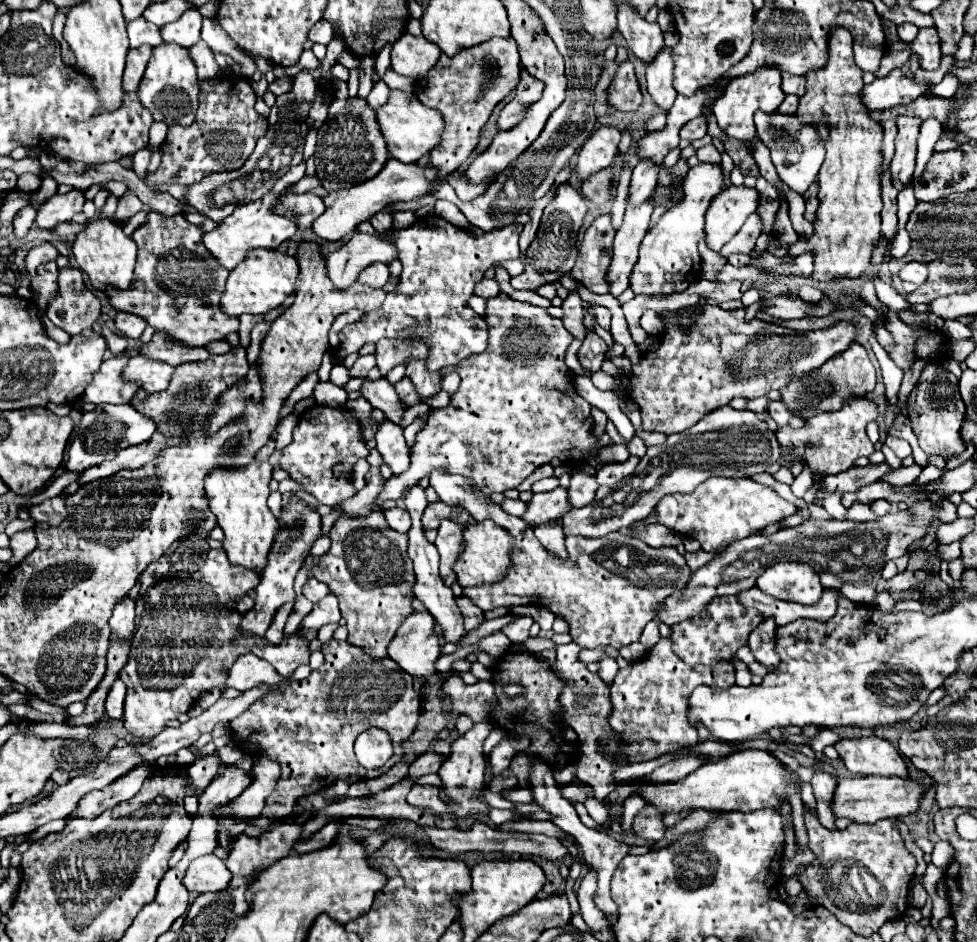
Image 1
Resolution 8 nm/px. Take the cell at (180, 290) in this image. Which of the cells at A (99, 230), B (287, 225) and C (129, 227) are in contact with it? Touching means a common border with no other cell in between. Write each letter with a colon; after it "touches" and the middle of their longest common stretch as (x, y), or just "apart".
A: touches (133, 269)
B: touches (213, 255)
C: touches (140, 224)

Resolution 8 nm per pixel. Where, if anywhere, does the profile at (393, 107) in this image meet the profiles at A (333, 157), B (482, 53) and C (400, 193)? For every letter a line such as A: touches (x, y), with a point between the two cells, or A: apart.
A: touches (382, 134)
B: touches (438, 111)
C: touches (402, 161)

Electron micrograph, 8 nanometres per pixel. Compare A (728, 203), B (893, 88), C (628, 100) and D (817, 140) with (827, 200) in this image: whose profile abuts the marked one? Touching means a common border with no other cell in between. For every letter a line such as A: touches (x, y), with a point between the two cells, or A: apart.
A: apart
B: touches (864, 100)
C: apart
D: touches (825, 141)

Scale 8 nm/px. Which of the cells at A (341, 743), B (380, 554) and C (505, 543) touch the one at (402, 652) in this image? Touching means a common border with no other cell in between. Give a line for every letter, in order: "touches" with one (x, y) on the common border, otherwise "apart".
A: touches (401, 667)
B: touches (397, 631)
C: apart

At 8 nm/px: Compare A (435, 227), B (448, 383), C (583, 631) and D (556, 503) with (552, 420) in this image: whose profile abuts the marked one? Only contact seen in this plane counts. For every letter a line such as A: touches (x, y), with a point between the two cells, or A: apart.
A: touches (483, 349)
B: touches (459, 382)
C: touches (461, 475)
D: apart

